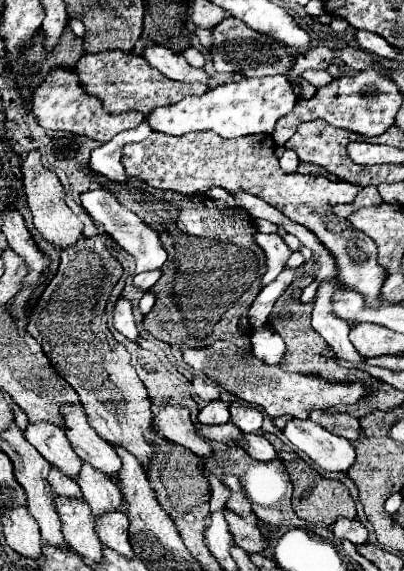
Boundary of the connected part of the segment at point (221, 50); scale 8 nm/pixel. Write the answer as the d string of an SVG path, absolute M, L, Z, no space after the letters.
M236 17L224 19L218 27L212 29L214 35L214 49L212 61L216 71L220 73L240 73L244 77L266 77L266 75L286 75L292 69L292 55L282 47L274 37L258 33L250 29L246 23L238 21Z

